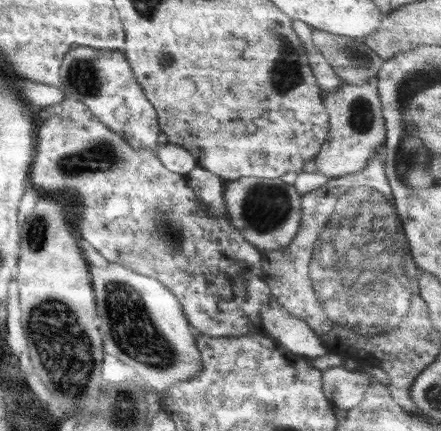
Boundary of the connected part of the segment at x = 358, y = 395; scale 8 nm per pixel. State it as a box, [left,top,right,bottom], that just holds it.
[322,366,370,410]

